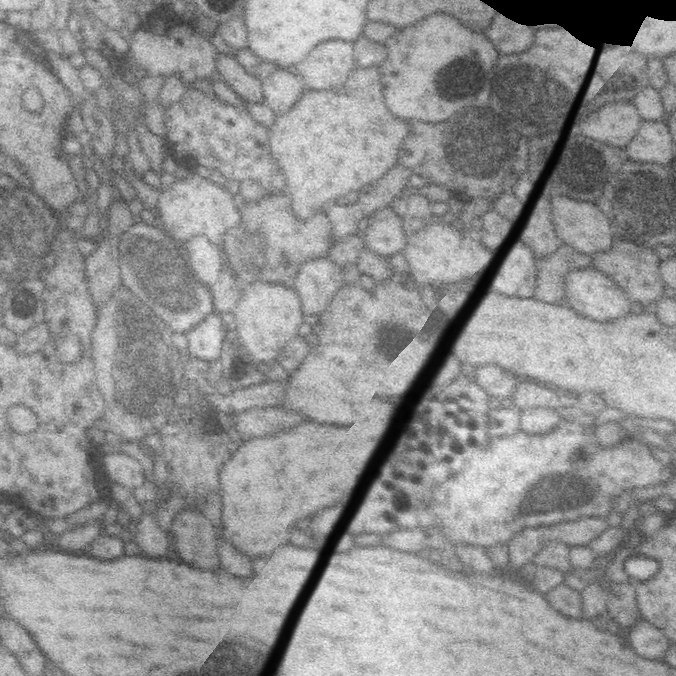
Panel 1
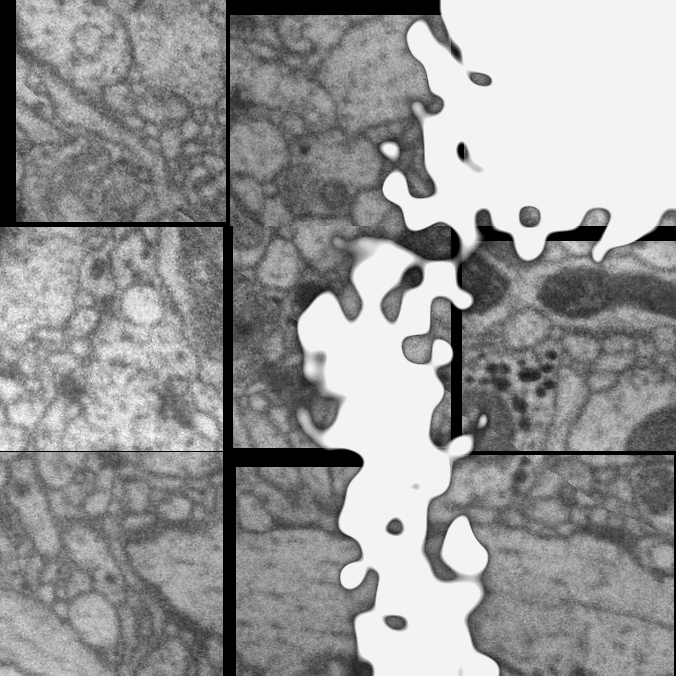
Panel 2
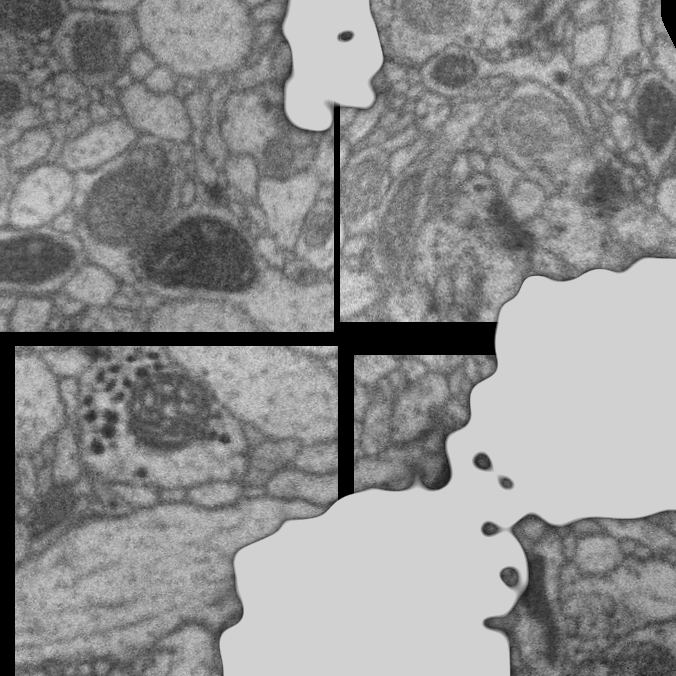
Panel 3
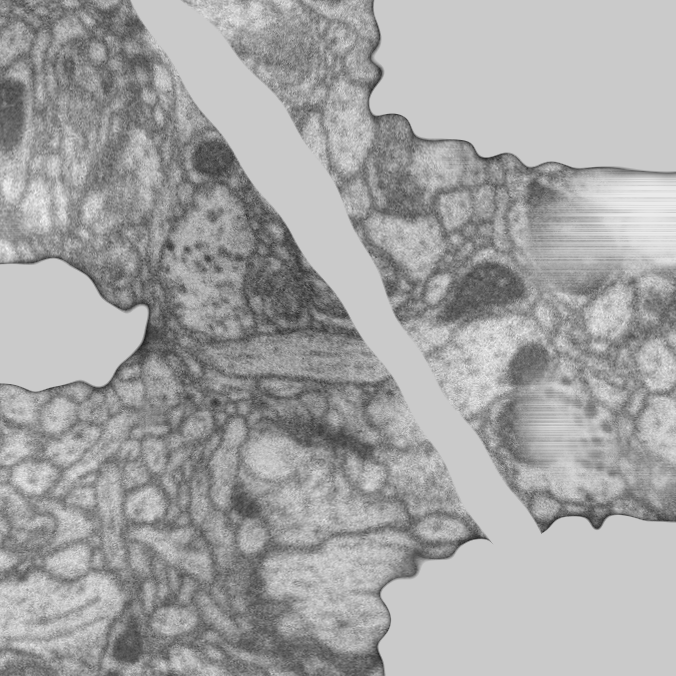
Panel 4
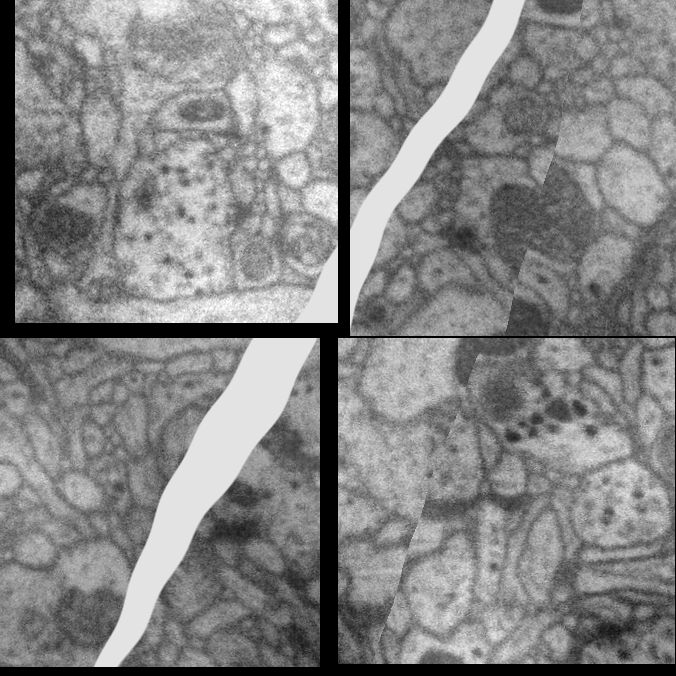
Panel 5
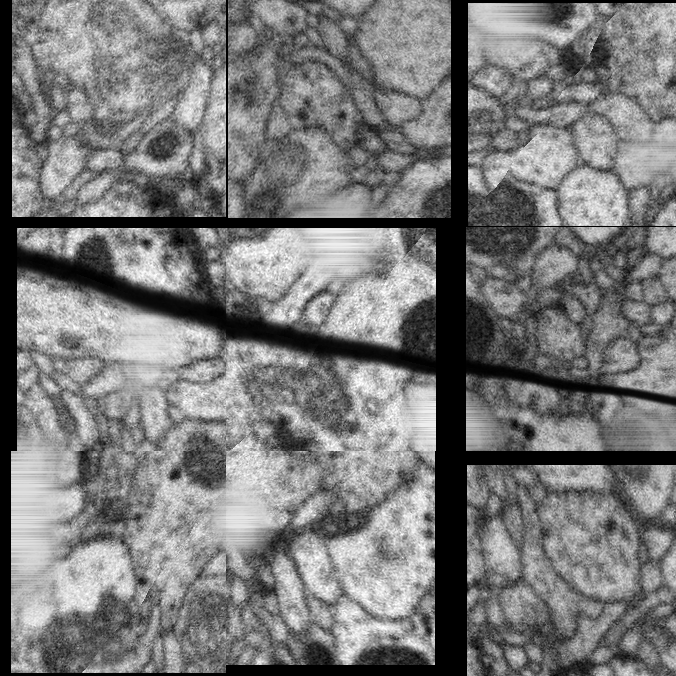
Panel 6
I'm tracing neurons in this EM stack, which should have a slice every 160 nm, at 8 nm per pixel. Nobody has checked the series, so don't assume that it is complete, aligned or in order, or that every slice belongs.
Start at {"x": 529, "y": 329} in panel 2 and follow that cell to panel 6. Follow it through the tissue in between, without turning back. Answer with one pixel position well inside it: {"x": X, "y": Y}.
{"x": 557, "y": 262}

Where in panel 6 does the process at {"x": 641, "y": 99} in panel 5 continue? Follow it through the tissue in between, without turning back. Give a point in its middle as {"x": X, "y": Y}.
{"x": 630, "y": 122}

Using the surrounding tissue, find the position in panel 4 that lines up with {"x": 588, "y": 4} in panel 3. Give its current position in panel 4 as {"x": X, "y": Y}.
{"x": 81, "y": 23}

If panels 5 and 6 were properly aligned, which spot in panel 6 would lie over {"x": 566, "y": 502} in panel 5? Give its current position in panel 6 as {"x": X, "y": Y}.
{"x": 533, "y": 533}

